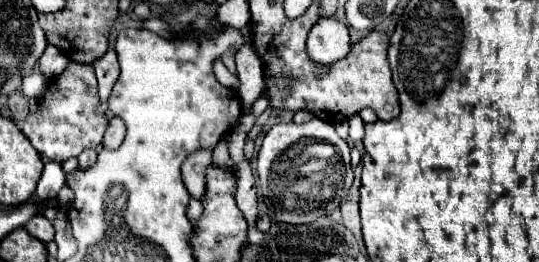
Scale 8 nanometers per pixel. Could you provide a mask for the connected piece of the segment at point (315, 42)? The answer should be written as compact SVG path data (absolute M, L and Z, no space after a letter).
M319 19L307 37L307 55L317 65L331 65L347 57L351 49L349 29L339 19Z

